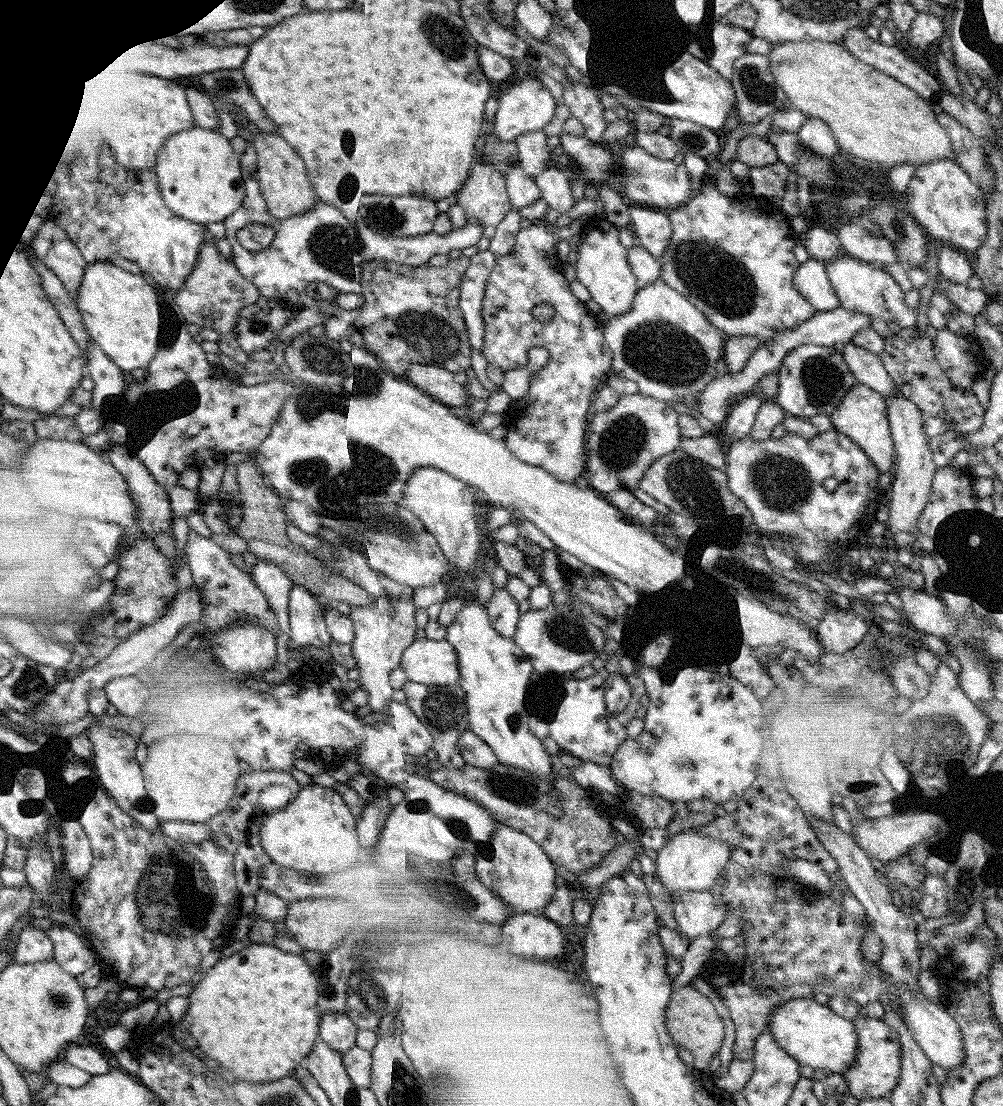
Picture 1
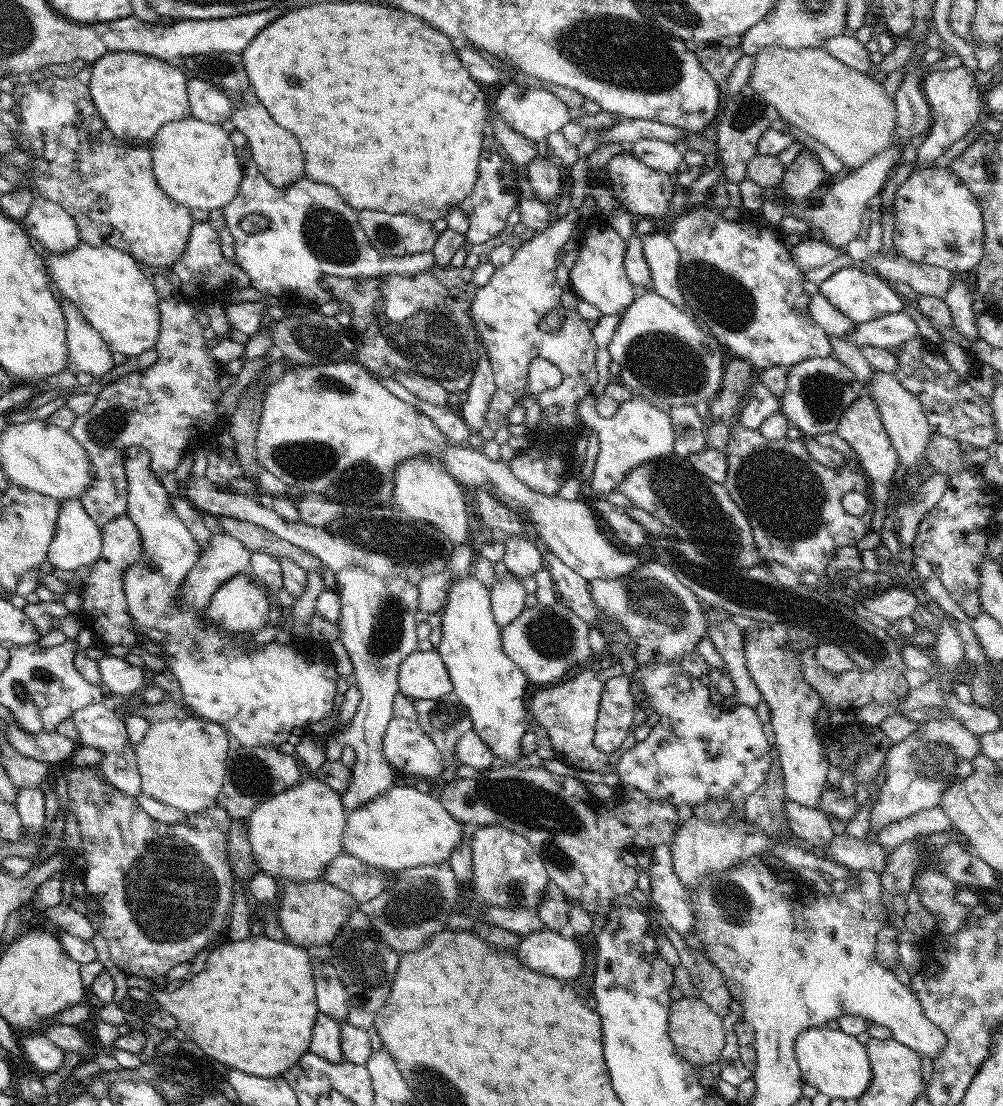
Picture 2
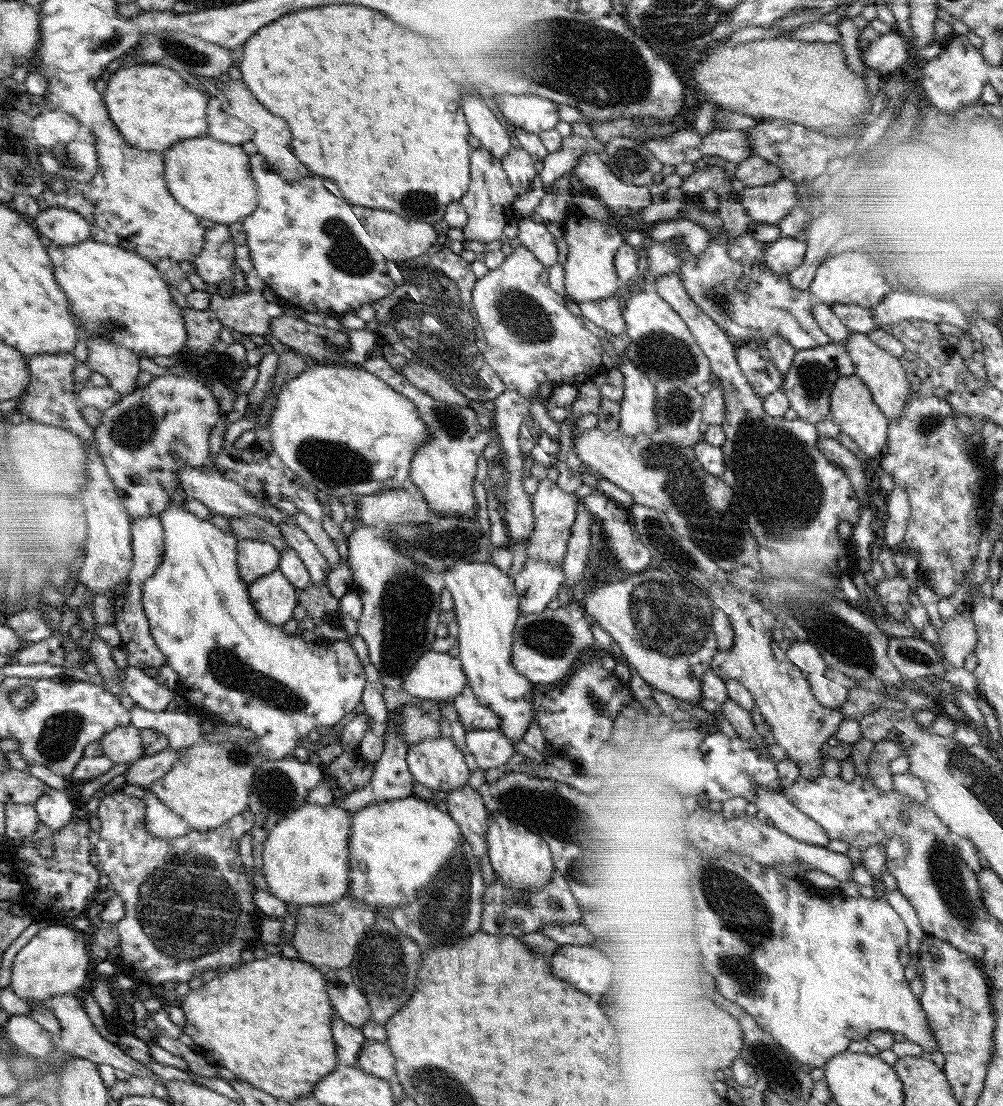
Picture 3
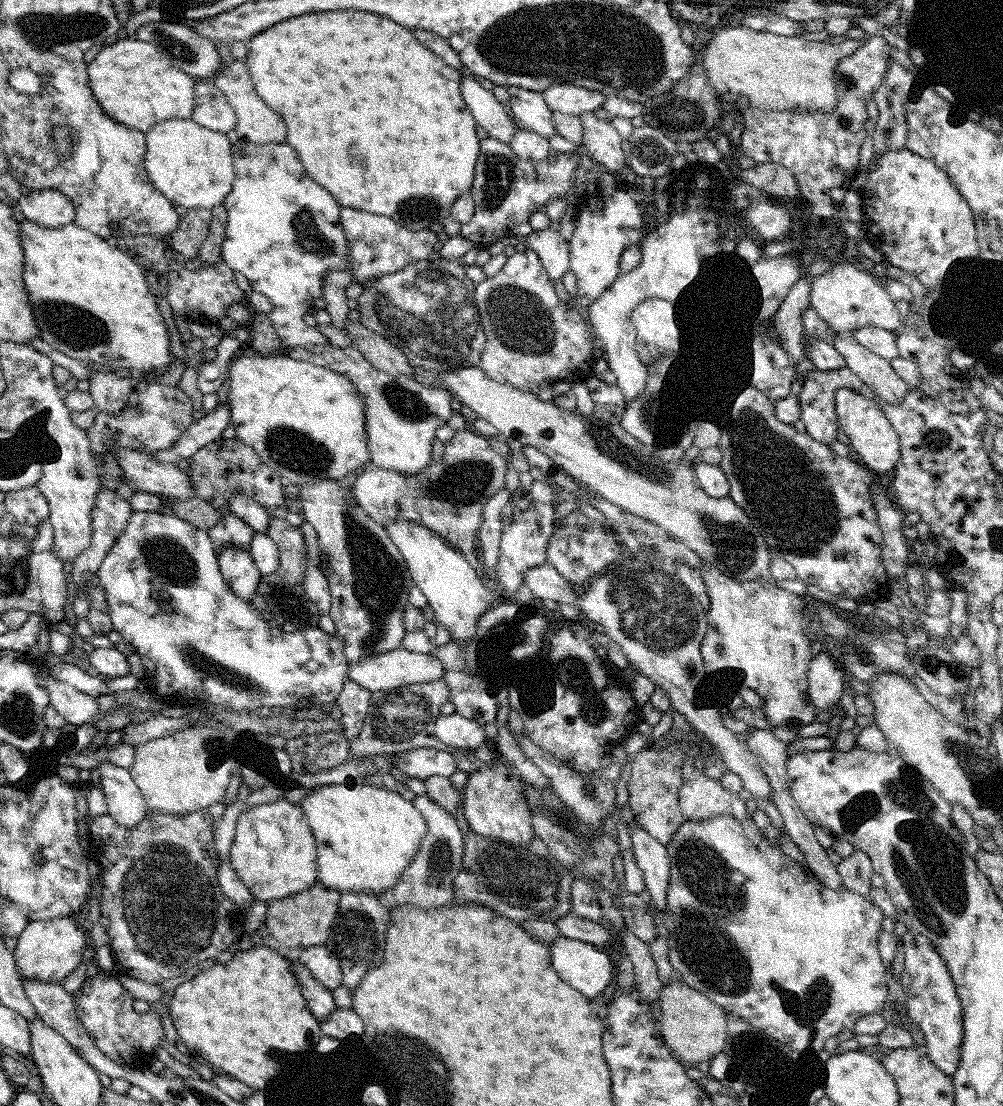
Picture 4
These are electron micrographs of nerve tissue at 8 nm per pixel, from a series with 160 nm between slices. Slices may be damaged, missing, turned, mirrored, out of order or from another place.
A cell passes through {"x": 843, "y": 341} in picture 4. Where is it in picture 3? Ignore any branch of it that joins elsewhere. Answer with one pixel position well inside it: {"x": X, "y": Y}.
{"x": 890, "y": 389}

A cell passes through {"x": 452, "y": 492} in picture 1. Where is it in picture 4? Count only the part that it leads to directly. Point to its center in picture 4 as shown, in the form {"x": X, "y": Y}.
{"x": 402, "y": 417}

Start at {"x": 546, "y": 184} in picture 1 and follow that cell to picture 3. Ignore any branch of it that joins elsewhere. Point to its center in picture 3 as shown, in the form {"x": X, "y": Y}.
{"x": 519, "y": 167}

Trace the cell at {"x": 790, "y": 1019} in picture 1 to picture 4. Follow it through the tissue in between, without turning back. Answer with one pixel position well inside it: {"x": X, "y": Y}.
{"x": 858, "y": 1085}

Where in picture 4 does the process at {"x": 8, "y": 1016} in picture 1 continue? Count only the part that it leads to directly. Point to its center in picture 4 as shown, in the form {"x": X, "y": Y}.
{"x": 48, "y": 951}

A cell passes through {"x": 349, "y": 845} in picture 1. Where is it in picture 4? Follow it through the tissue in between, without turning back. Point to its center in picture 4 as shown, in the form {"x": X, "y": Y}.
{"x": 273, "y": 851}

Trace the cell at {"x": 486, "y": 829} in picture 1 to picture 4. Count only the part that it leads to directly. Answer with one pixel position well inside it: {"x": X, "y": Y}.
{"x": 367, "y": 836}

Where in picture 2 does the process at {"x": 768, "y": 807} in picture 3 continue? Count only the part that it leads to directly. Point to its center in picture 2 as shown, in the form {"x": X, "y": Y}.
{"x": 810, "y": 824}

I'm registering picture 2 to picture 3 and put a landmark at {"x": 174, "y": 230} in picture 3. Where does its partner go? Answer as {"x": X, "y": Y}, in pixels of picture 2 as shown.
{"x": 156, "y": 220}

